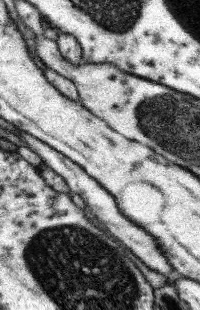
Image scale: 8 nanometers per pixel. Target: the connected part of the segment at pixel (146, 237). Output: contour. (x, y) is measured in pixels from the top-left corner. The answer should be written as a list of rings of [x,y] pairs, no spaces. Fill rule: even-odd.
[[[16,129],[16,133],[18,133],[18,139],[26,145],[26,149],[30,149],[32,153],[36,153],[36,155],[40,157],[40,161],[42,161],[46,167],[50,167],[56,175],[60,175],[60,177],[64,179],[64,183],[66,183],[70,195],[72,195],[80,205],[86,205],[86,207],[92,211],[92,215],[106,227],[106,231],[108,231],[118,243],[122,243],[122,245],[126,247],[126,251],[130,251],[136,259],[140,259],[148,269],[152,269],[152,271],[156,271],[156,273],[162,273],[162,275],[168,279],[168,283],[180,277],[180,273],[176,273],[176,271],[168,265],[168,261],[166,261],[164,255],[160,253],[160,247],[156,245],[156,241],[152,239],[152,235],[146,233],[146,229],[142,229],[140,225],[134,225],[132,221],[128,221],[128,219],[120,213],[120,209],[118,209],[118,205],[114,203],[112,195],[106,193],[96,181],[92,181],[92,177],[90,177],[86,171],[82,171],[80,167],[76,167],[72,161],[68,161],[64,155],[56,153],[54,149],[50,149],[50,147],[44,145],[42,141],[36,141],[34,137],[28,137],[28,133],[22,133],[22,131],[18,131],[18,129]]]

